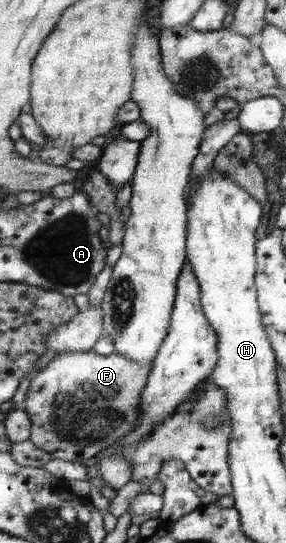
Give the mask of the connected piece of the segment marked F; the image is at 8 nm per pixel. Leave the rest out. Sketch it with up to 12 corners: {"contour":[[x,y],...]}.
{"contour":[[63,352],[31,376],[29,440],[92,461],[137,423],[152,363]]}

